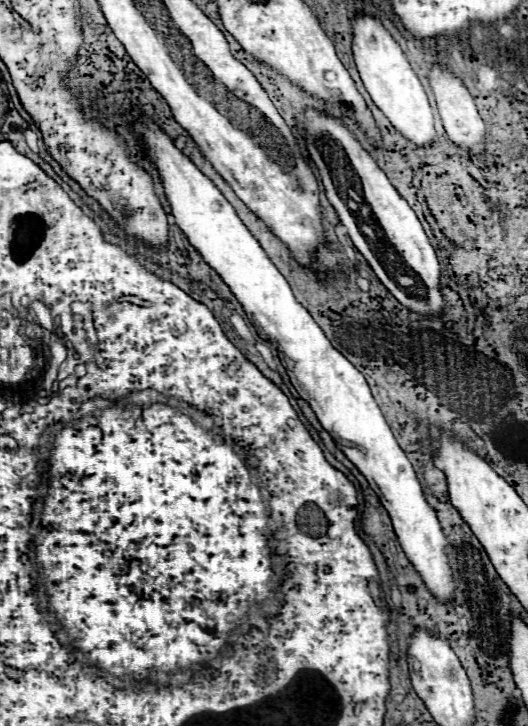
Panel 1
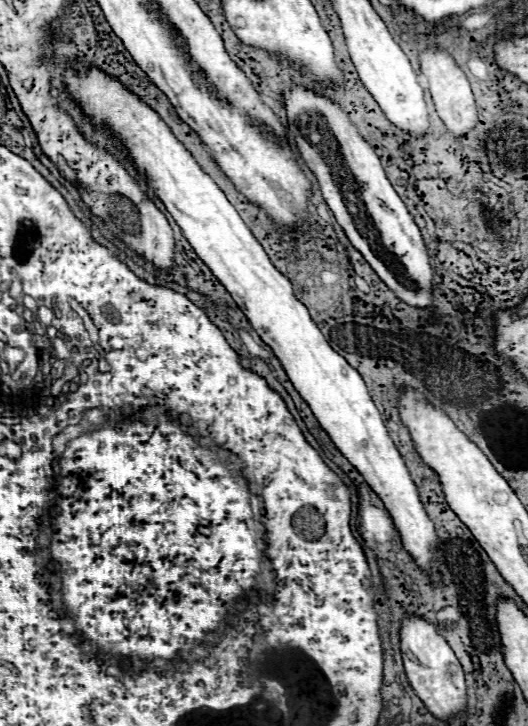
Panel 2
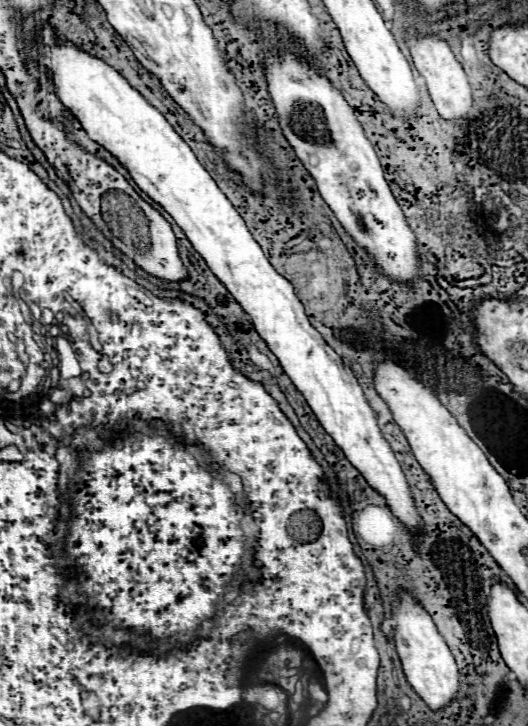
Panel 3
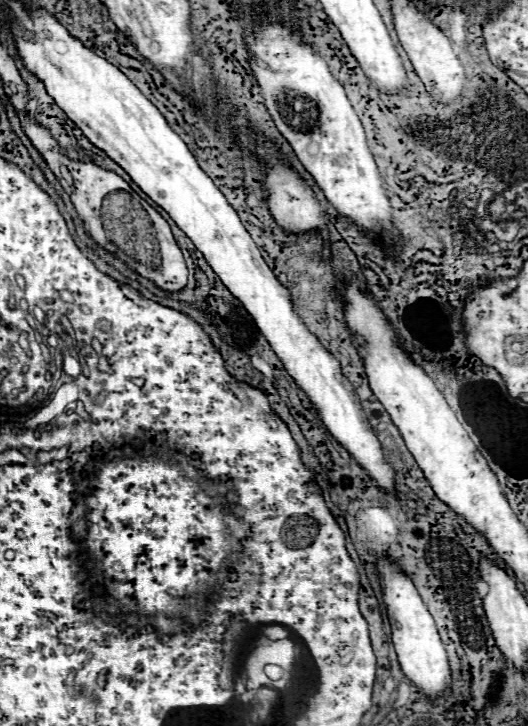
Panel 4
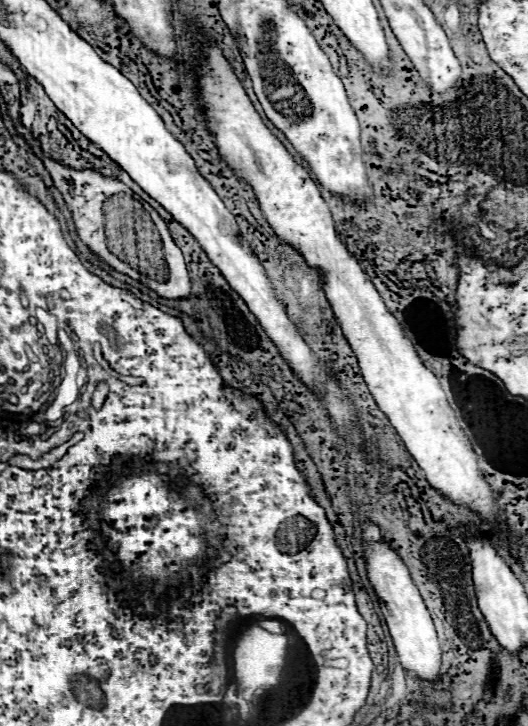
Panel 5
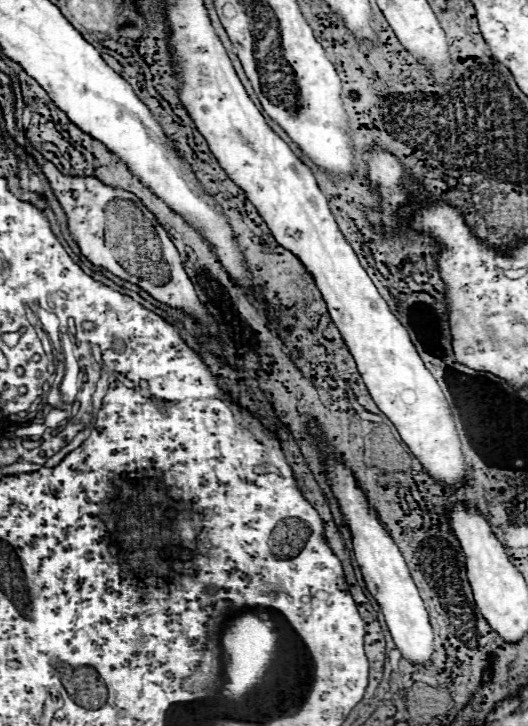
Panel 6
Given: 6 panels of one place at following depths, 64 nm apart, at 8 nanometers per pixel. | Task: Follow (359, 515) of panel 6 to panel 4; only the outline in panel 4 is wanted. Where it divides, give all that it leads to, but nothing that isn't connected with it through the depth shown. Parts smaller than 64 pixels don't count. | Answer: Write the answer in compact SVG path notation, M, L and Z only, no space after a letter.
M380 558L376 568L382 578L380 584L384 592L388 620L392 626L392 642L398 652L398 662L402 666L402 672L424 696L428 696L430 700L438 700L446 692L452 690L452 670L450 670L450 662L448 662L444 644L436 632L434 620L430 612L426 610L414 584L408 580L408 576L398 566L394 566L386 558Z

